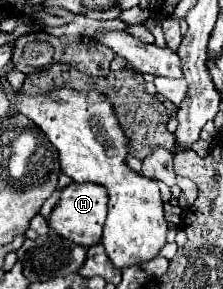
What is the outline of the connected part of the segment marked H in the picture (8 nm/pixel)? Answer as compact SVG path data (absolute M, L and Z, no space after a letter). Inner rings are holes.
M68 184L58 202L54 204L54 210L48 218L48 226L62 238L90 248L94 244L100 242L102 238L102 228L104 228L104 220L106 220L106 204L108 204L108 194L100 184Z

